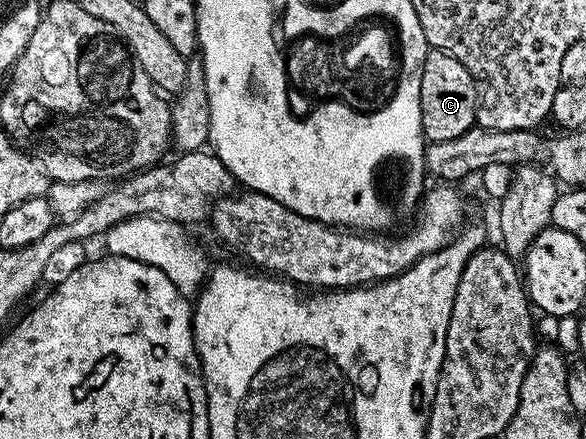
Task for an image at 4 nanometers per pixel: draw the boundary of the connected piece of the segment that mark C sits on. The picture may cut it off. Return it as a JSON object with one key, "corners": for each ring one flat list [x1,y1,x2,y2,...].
{"corners":[[436,50,426,51,421,85,421,129,429,142,447,142,467,134,477,124,477,87,471,74,451,54]]}

